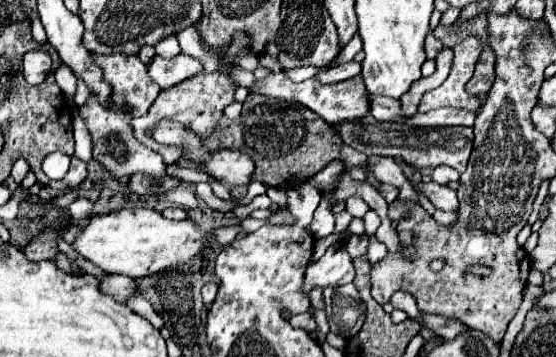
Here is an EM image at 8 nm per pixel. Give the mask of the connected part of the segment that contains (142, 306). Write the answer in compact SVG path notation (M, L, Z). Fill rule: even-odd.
M136 296L136 300L134 298L130 298L130 302L128 302L128 308L130 310L134 310L136 314L140 314L142 318L146 318L156 330L160 330L162 326L164 326L164 320L154 312L154 308L142 298L142 296Z

